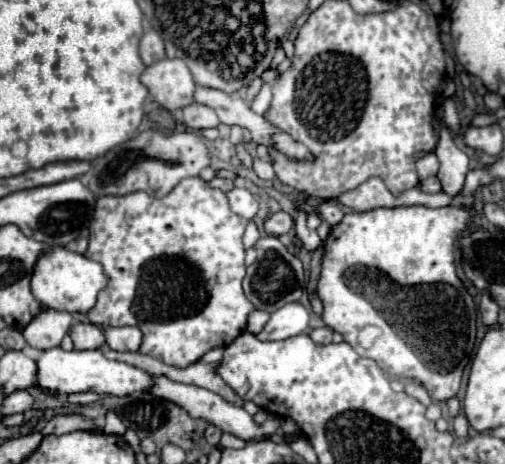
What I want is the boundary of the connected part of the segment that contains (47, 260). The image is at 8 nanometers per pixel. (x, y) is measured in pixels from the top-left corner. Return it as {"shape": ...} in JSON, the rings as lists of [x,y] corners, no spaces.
{"shape":[[[54,246],[48,250],[48,254],[44,254],[34,268],[34,276],[32,276],[32,294],[46,306],[52,310],[66,310],[70,314],[80,312],[86,314],[94,308],[96,298],[100,294],[100,290],[106,286],[108,278],[102,270],[102,266],[82,254],[70,252],[64,246]]]}

